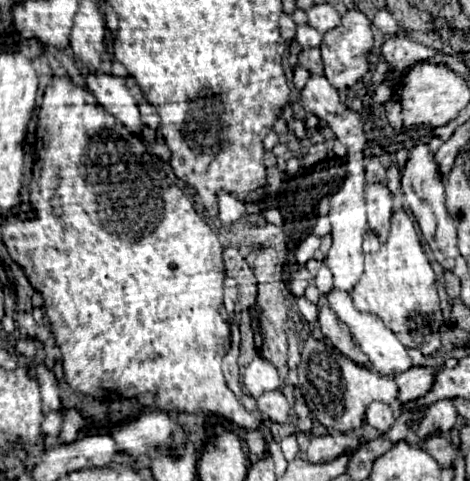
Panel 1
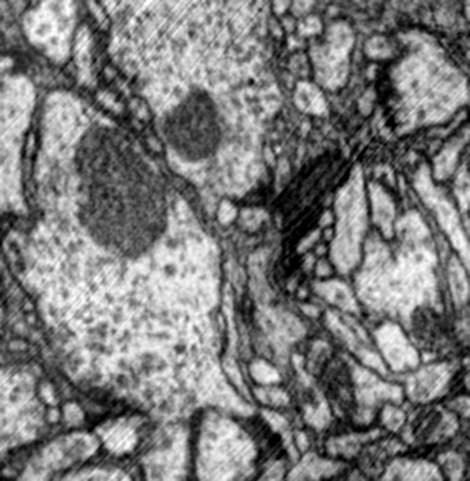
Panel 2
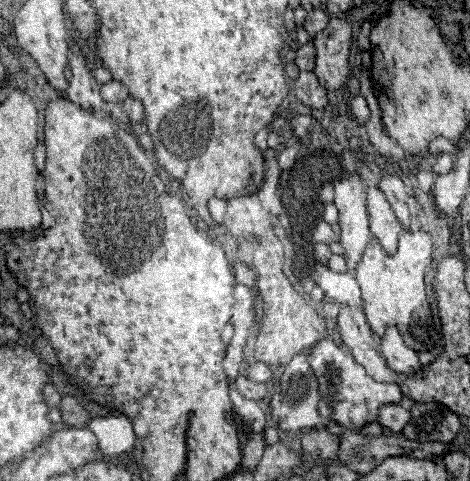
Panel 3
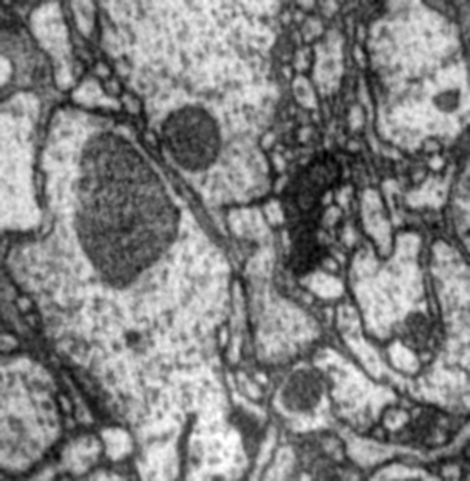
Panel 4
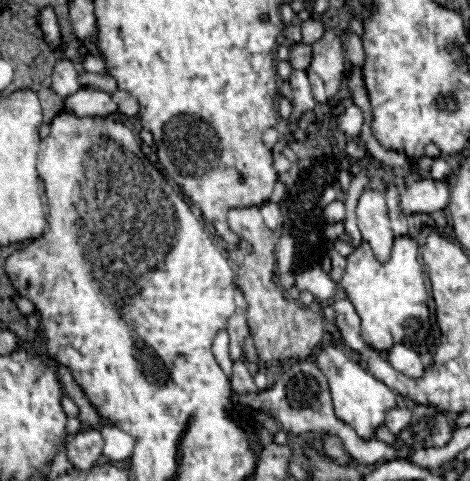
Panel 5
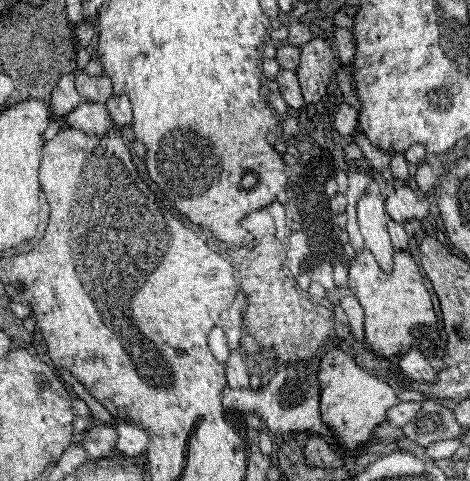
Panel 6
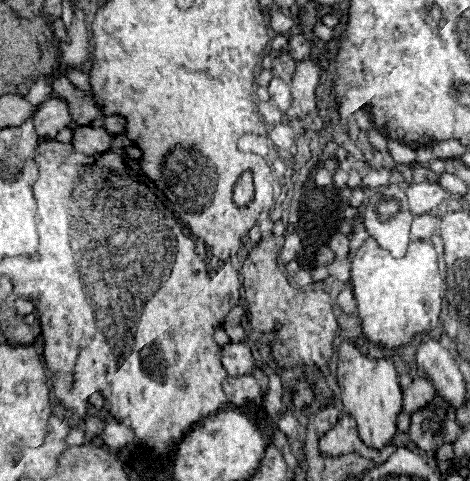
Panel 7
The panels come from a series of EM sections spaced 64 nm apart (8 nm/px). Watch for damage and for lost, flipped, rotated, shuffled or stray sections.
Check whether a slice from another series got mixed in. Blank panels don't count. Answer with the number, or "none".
none

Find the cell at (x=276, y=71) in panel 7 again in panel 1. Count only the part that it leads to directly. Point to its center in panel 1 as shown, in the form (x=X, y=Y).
(x=310, y=59)

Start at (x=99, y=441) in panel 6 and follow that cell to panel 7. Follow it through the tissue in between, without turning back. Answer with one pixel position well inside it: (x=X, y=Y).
(x=93, y=426)

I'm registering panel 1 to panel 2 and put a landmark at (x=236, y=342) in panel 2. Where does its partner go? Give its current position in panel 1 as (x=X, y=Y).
(x=238, y=343)

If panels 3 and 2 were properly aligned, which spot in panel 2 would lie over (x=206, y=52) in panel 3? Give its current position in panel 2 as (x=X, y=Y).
(x=196, y=53)

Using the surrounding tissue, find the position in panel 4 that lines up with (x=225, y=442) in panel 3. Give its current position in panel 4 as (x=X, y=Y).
(x=231, y=448)

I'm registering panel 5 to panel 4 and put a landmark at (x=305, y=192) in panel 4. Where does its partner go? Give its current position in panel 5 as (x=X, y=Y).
(x=305, y=192)

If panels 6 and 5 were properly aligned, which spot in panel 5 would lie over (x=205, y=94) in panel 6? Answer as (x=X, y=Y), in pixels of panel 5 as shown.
(x=213, y=93)

